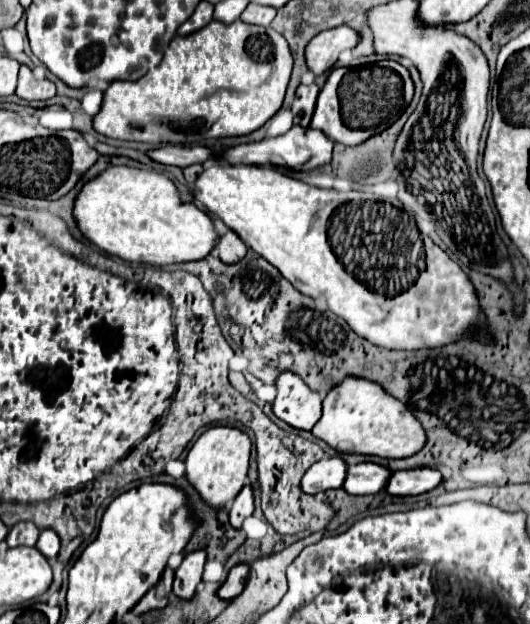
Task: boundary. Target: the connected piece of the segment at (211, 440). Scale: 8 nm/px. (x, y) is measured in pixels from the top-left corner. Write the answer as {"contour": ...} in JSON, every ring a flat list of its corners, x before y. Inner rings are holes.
{"contour":[[211,426,207,428,189,450,185,464,187,464,187,478,199,490,201,498,211,506,219,508,229,504,239,490,245,486,247,470,249,470,249,454,251,454,251,438,235,428,235,426]]}

